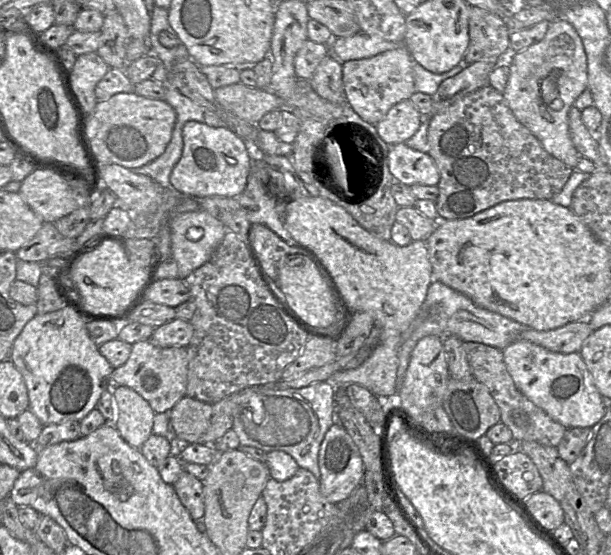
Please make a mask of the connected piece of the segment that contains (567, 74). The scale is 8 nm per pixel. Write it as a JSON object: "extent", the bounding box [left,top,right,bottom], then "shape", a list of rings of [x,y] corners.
{"extent":[502,19,588,169],"shape":[[[557,19],[541,41],[509,55],[507,64],[509,78],[502,93],[507,106],[549,154],[576,169],[582,156],[570,136],[568,113],[588,86],[587,57],[577,31],[567,21]]]}

